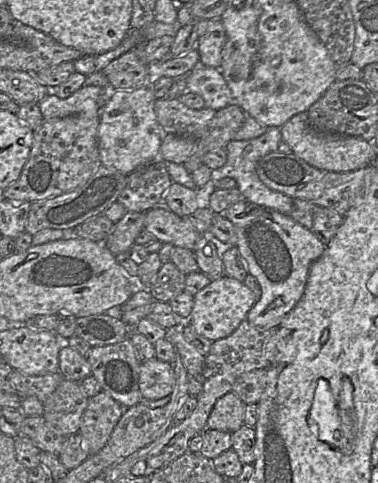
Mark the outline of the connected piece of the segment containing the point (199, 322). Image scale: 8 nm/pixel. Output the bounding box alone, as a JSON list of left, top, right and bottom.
[186,275,256,341]

